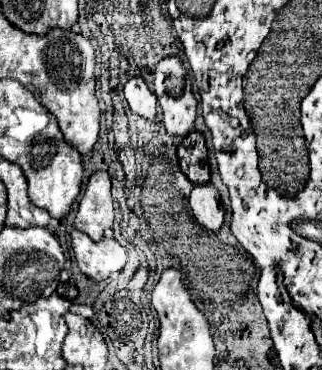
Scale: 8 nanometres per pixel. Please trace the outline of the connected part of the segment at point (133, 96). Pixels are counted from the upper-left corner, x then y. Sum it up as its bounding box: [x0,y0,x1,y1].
[125,77,157,121]

